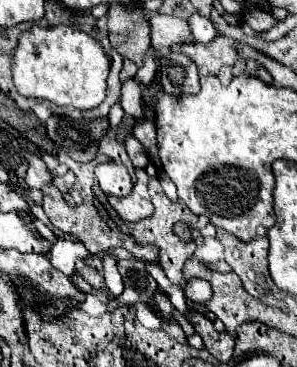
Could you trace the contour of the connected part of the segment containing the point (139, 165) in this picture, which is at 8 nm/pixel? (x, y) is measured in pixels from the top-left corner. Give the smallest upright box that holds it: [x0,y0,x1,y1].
[125,135,149,169]

